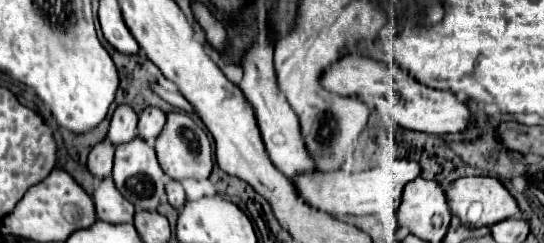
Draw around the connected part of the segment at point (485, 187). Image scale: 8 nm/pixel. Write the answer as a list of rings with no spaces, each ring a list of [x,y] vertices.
[[[462,177],[450,183],[452,193],[448,193],[448,207],[454,217],[460,219],[466,227],[488,227],[498,221],[510,219],[518,213],[518,205],[512,199],[512,195],[506,191],[506,187],[496,177]]]

